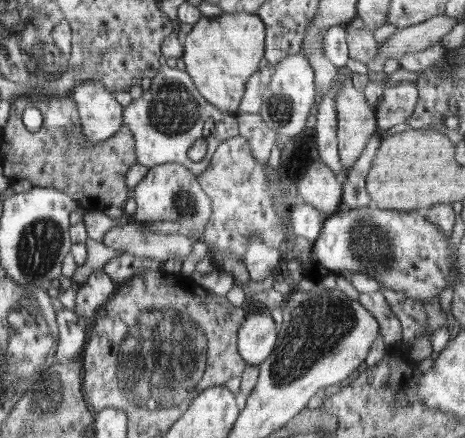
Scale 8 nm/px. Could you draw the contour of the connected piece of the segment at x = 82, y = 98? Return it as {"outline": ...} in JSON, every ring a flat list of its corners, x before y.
{"outline":[[85,81,72,90,71,98,77,104,83,133,91,143,108,139,124,124,123,106,103,84]]}

